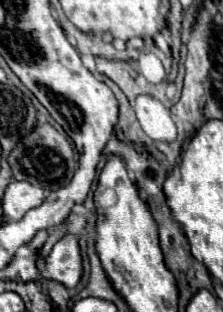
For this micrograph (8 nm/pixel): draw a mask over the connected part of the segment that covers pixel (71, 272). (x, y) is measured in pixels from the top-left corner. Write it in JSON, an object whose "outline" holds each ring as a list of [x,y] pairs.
{"outline":[[[66,234],[60,242],[54,244],[46,260],[38,258],[38,270],[44,278],[62,282],[66,288],[74,288],[82,276],[82,258],[78,238]]]}

